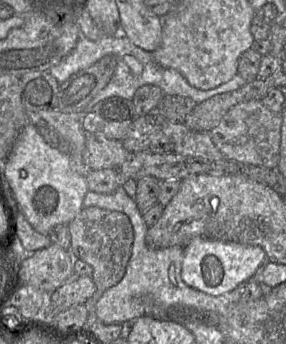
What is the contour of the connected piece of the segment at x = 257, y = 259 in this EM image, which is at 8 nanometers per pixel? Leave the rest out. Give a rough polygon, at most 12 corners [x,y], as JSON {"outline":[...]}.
{"outline":[[194,238],[181,278],[212,296],[251,279],[259,246]]}

